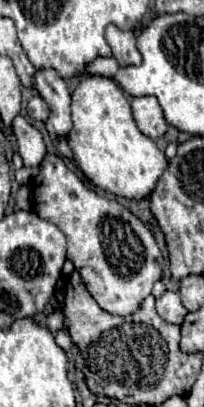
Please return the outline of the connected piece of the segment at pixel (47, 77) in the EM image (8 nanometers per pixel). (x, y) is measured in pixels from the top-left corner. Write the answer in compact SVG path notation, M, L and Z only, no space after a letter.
M37 69L33 77L33 89L49 105L49 119L45 121L51 137L65 137L71 131L71 95L67 81L55 73L55 69Z

